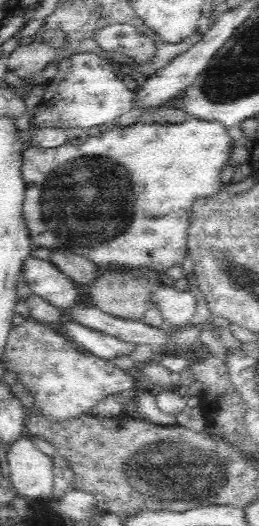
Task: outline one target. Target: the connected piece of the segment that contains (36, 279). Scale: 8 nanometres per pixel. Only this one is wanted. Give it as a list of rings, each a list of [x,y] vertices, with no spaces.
[[[32,255],[23,263],[22,278],[35,296],[63,311],[73,309],[80,294],[76,285],[52,262]]]

